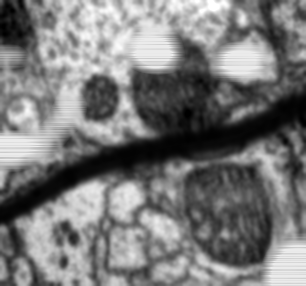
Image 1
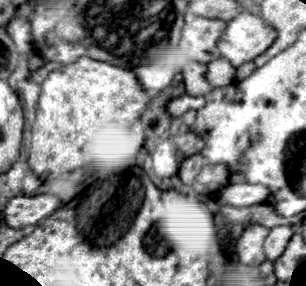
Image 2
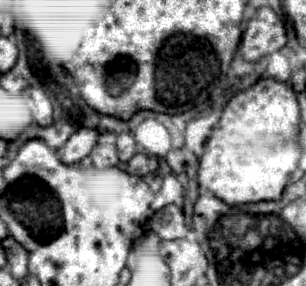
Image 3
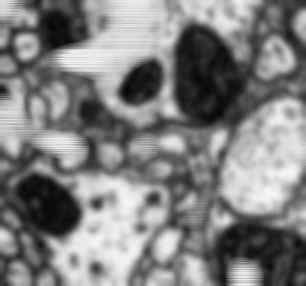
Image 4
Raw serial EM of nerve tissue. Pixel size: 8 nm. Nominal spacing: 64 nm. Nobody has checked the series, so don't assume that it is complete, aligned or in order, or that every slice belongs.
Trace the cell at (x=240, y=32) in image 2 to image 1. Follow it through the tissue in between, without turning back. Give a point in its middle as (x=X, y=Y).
(x=127, y=245)

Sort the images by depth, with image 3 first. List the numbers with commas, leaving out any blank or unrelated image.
3, 2, 4, 1

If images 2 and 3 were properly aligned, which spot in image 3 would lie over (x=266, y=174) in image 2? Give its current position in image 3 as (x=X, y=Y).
(x=70, y=181)

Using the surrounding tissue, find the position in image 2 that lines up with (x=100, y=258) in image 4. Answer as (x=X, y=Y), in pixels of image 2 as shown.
(x=285, y=95)

